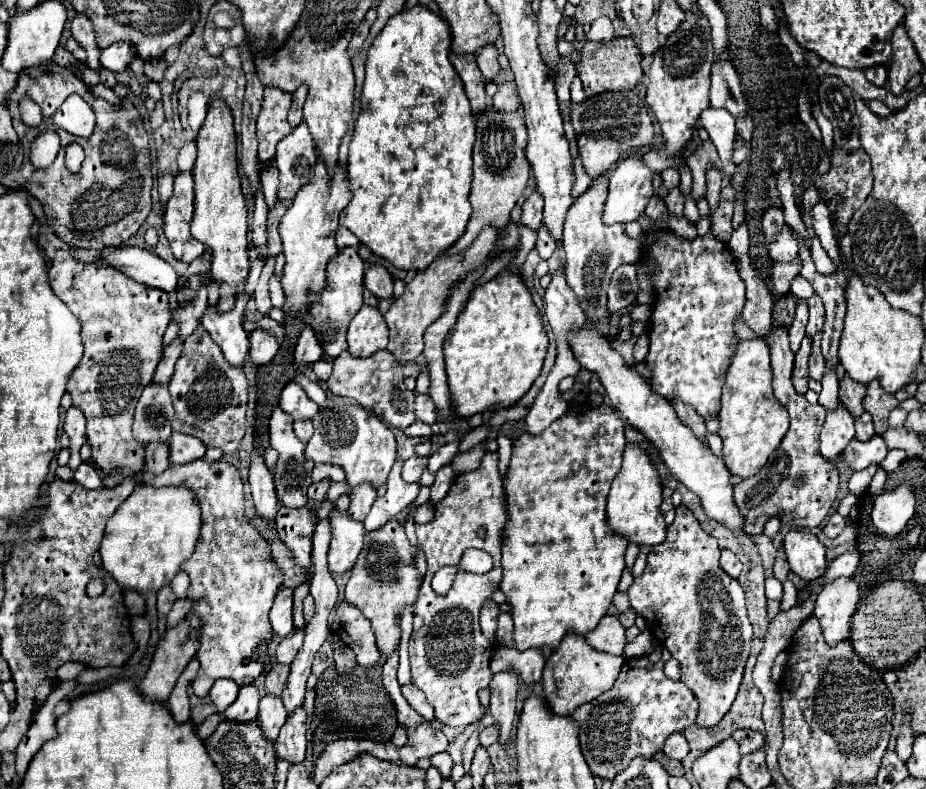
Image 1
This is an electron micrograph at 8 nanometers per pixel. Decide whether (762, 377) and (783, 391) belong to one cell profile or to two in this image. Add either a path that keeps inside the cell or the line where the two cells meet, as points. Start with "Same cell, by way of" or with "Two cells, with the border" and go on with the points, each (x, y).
Two cells, with the border (779, 446), (789, 429), (789, 415), (788, 412), (785, 412), (785, 407), (781, 406), (780, 402), (777, 402), (773, 394), (771, 357), (765, 338)

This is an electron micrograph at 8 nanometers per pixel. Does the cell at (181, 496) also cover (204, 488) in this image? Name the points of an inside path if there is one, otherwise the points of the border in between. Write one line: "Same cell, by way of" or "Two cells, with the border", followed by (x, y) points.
Two cells, with the border (137, 487), (138, 485), (178, 487), (178, 485), (184, 484), (196, 494), (201, 507), (202, 526), (194, 550)

